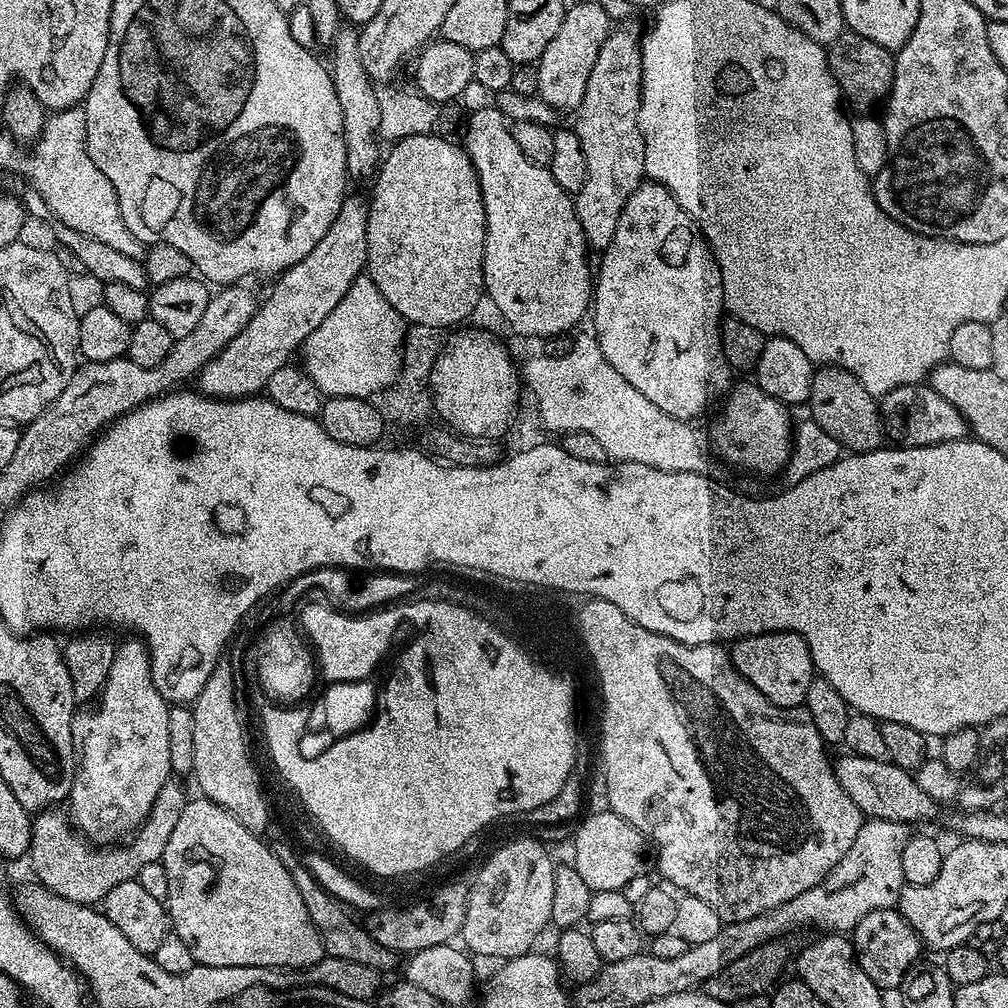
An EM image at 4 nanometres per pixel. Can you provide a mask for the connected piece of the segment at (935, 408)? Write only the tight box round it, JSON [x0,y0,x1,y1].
[879,383,969,448]

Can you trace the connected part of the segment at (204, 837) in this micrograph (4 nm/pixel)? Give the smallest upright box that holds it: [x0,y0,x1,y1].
[162,798,326,968]

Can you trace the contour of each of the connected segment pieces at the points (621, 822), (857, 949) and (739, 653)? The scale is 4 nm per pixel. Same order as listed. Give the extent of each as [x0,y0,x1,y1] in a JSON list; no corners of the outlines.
[[570,810,650,893],[850,907,921,990],[731,632,814,708]]

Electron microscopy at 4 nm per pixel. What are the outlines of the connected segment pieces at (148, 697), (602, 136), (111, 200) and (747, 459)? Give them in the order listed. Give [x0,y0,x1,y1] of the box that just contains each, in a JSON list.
[[66,638,173,846],[574,24,646,250],[24,107,146,260],[708,382,794,476]]

